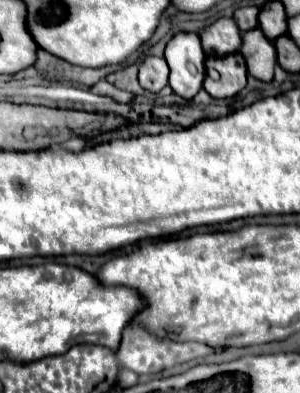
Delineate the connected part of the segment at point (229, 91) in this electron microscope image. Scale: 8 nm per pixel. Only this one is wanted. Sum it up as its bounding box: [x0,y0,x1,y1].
[203,52,247,98]

